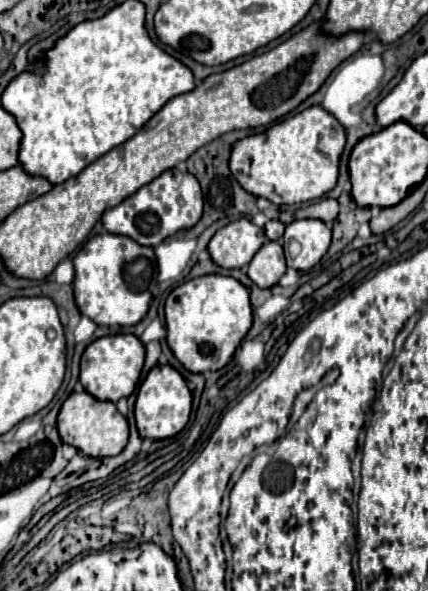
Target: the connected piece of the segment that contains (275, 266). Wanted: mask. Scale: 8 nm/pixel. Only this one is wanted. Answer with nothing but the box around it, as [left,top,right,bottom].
[247,241,287,289]

